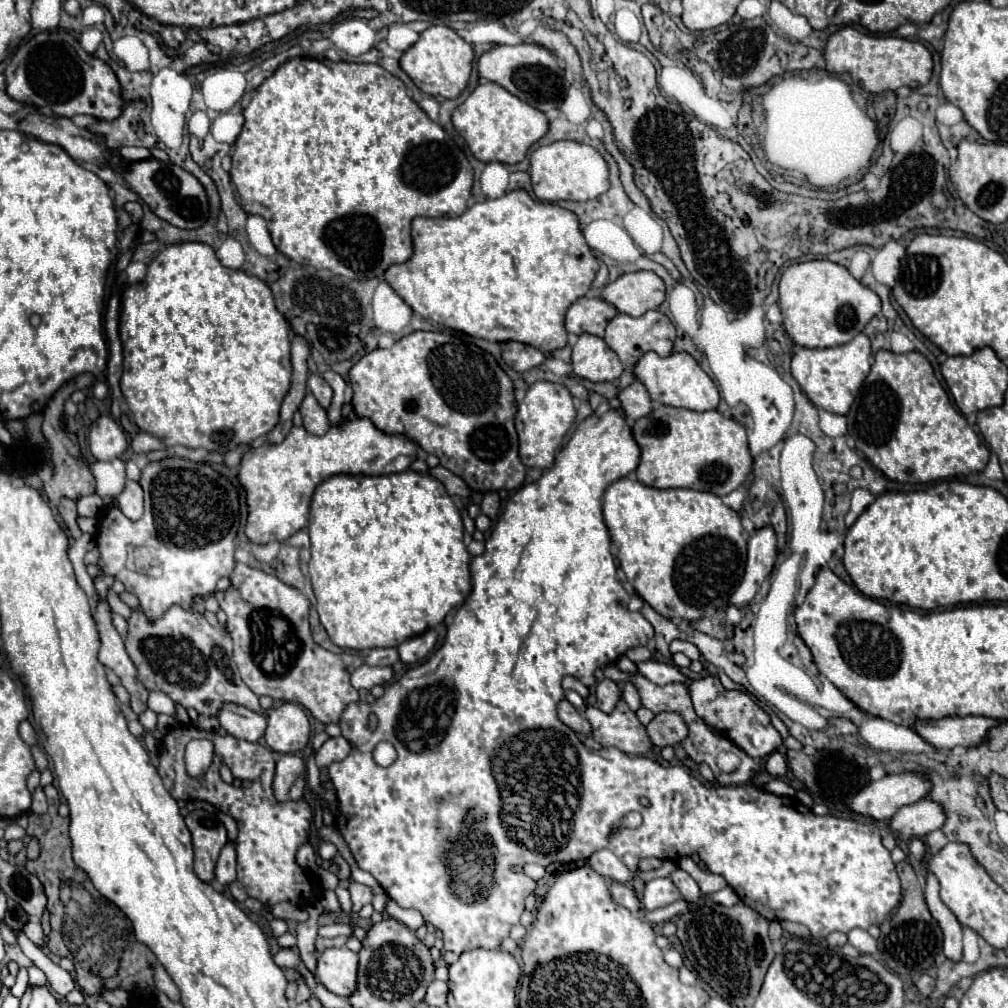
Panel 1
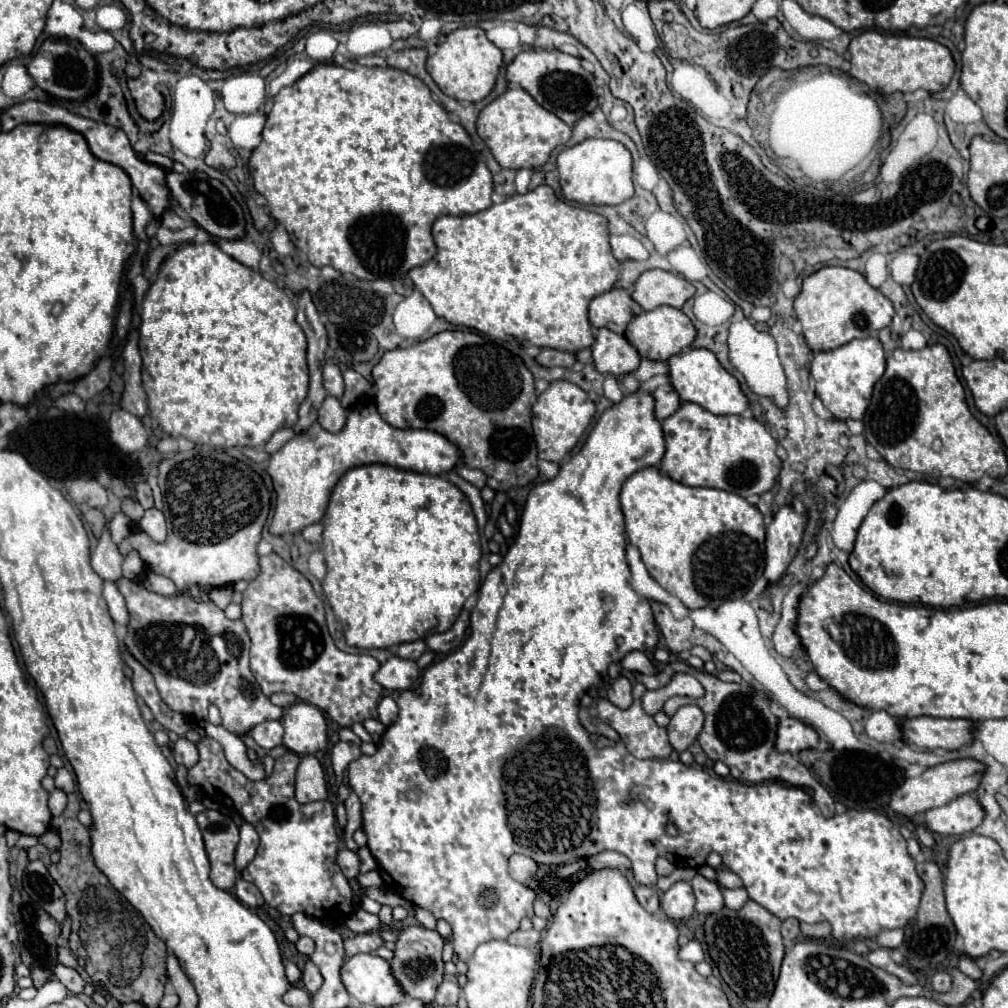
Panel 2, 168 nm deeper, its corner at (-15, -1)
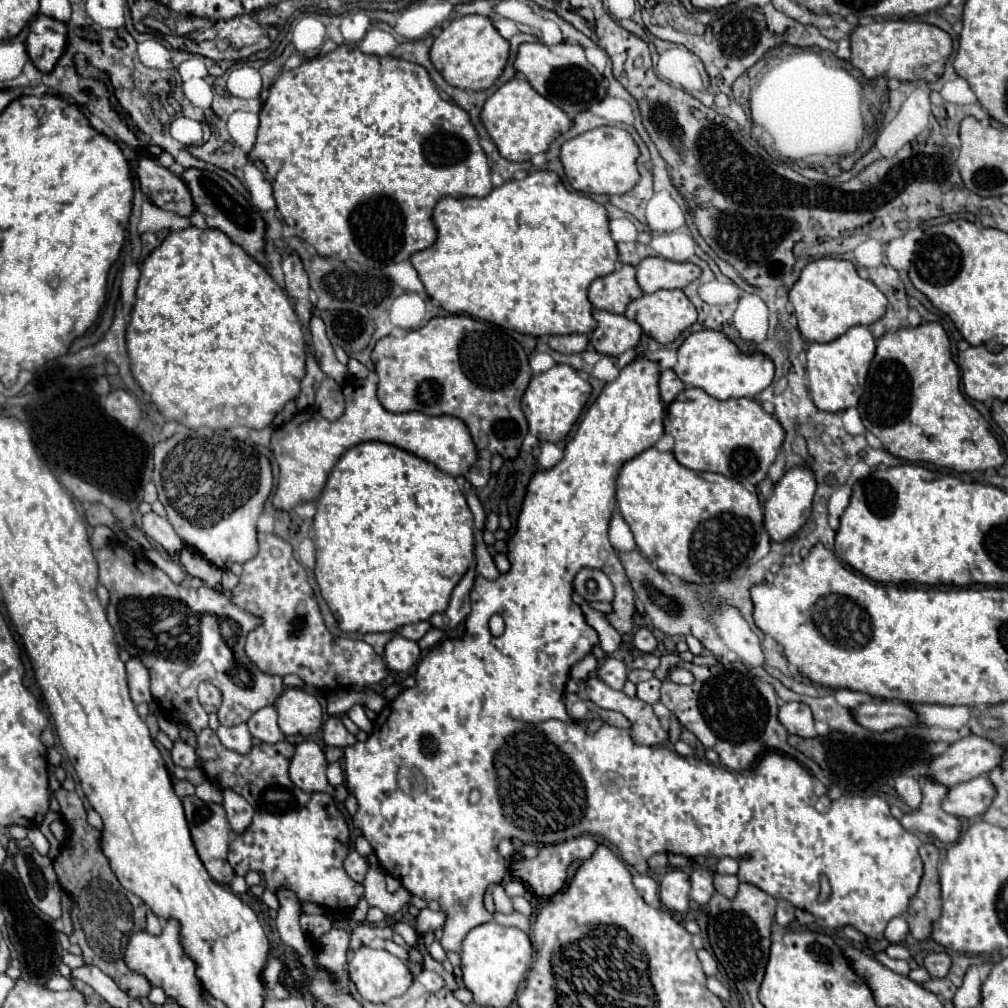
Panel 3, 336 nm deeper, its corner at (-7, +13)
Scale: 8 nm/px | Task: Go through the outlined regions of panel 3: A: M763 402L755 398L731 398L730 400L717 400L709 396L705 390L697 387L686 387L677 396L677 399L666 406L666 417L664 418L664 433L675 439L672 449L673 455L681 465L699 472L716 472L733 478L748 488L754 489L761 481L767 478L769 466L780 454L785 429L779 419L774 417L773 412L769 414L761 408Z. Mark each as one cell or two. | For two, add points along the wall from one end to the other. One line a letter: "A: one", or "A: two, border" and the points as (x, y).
A: one

